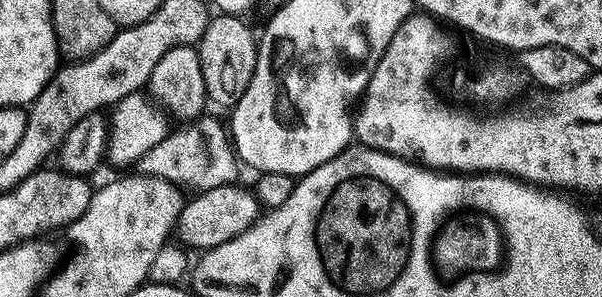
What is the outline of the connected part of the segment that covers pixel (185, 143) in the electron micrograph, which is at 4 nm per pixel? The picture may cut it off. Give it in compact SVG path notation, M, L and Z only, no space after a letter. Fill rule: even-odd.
M199 117L196 124L189 125L192 127L188 130L182 130L172 136L170 134L161 141L153 143L141 155L141 173L151 174L154 178L163 178L175 185L185 186L187 189L190 187L191 190L200 192L237 183L240 160L232 147L227 127L223 123L221 126L214 118L206 117Z

